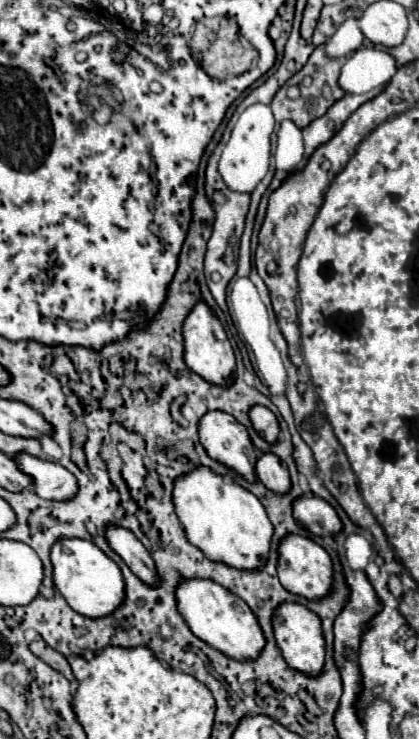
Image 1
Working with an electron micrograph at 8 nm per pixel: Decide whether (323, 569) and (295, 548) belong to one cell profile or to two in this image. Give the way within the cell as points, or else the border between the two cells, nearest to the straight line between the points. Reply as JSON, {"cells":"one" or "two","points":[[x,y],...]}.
{"cells":"one","points":[[299,555]]}

